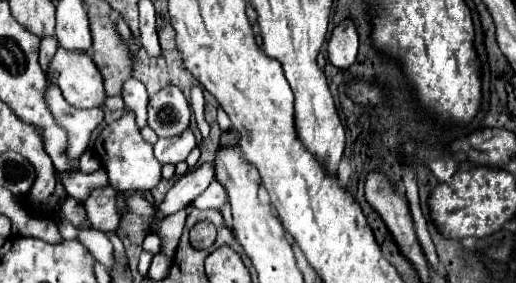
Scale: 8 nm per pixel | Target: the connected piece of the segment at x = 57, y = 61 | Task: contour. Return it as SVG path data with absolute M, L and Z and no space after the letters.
M58 48L48 64L46 74L48 80L60 88L62 96L70 106L74 108L104 106L106 92L102 88L98 68L94 68L90 56L82 56L82 52L66 52L64 48Z

